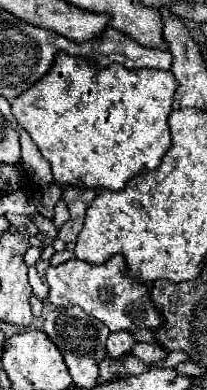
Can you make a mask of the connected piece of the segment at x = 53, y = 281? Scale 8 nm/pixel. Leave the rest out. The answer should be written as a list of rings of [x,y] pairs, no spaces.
[[[112,256],[106,264],[92,264],[78,258],[68,260],[60,266],[50,266],[46,280],[50,286],[48,300],[54,306],[80,306],[90,316],[102,320],[111,332],[134,331],[136,328],[156,328],[162,324],[160,314],[156,314],[154,304],[150,302],[148,288],[136,280],[130,280],[126,274],[124,256]]]

